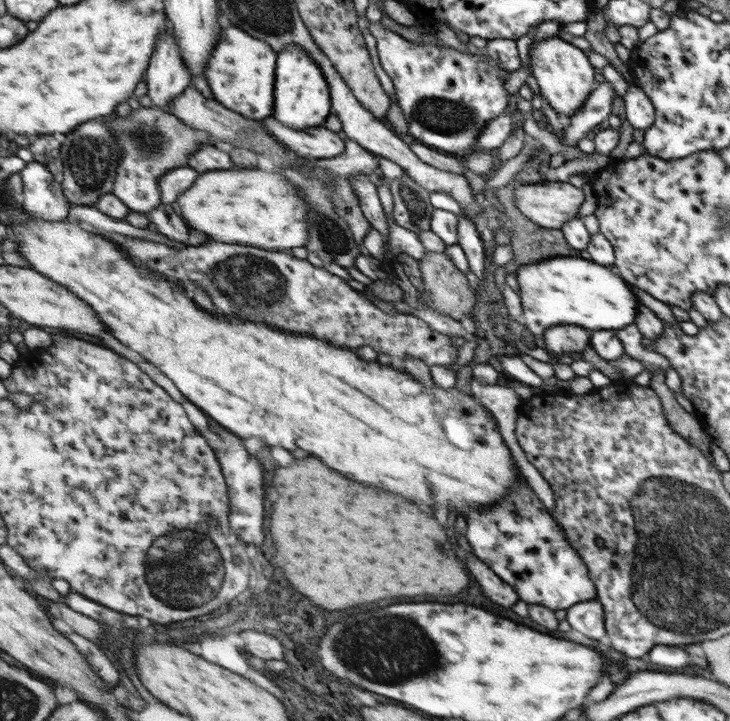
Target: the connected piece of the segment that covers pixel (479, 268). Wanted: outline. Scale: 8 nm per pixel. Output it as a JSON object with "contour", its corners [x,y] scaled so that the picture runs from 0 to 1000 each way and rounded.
{"contour":[[[629,297],[626,300],[626,340],[632,344],[640,366],[641,374],[648,377],[655,388],[659,388],[664,380],[662,379],[662,354],[663,347],[656,325],[651,319],[651,313],[645,305],[640,305],[637,300]]]}

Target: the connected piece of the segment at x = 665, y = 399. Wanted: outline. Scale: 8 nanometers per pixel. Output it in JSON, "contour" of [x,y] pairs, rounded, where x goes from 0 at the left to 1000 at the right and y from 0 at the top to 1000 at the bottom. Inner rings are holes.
{"contour":[[[900,510],[892,516],[888,531],[889,538],[897,542],[900,551],[903,551],[903,559],[905,559],[905,567],[908,567],[908,576],[911,576],[916,592],[933,605],[933,607],[938,609],[940,613],[955,620],[956,624],[960,624],[964,630],[971,630],[971,635],[975,635],[973,630],[974,612],[970,605],[962,599],[952,574],[940,571],[933,566],[908,527],[908,515]]]}

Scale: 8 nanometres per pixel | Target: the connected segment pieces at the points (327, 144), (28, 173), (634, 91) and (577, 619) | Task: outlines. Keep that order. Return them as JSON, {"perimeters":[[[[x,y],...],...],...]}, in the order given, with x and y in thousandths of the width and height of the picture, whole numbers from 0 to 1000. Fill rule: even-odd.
{"perimeters":[[[[366,164],[360,166],[366,180],[377,183],[377,190],[390,198],[390,204],[412,218],[456,219],[471,208],[471,196],[462,190],[462,184],[442,173],[401,180],[390,178],[382,166]]],[[[37,226],[26,240],[32,252],[26,279],[45,301],[70,308],[96,302],[99,280],[89,270],[85,252],[75,247],[62,226]]],[[[864,117],[859,119],[852,137],[856,166],[864,172],[866,178],[881,182],[889,178],[897,164],[897,154],[893,143],[888,139],[888,132],[873,118]]],[[[815,831],[792,835],[774,845],[774,860],[781,871],[796,877],[810,888],[821,888],[829,879],[827,854],[821,834]]]]}

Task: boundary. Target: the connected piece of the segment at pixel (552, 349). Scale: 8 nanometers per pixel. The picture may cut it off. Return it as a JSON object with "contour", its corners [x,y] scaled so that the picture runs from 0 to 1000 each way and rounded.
{"contour":[[[774,449],[752,452],[737,474],[751,491],[766,495],[771,490],[797,488],[807,477],[808,459],[799,452]]]}

